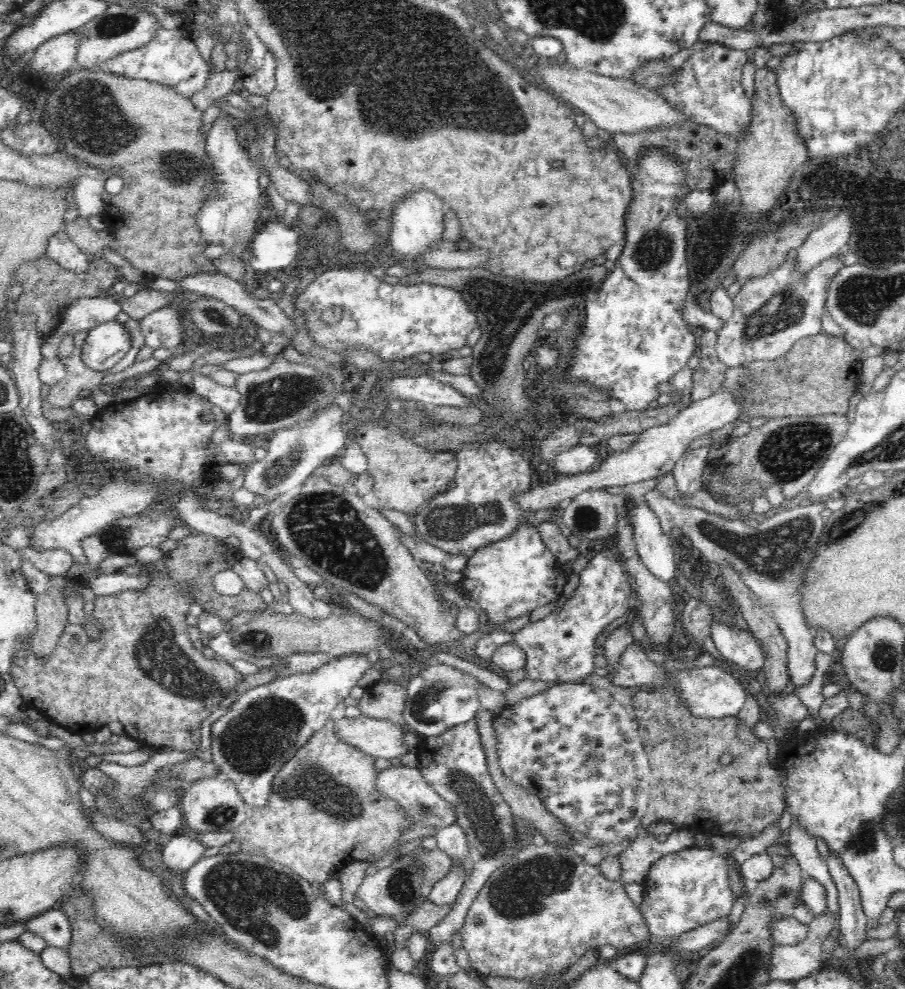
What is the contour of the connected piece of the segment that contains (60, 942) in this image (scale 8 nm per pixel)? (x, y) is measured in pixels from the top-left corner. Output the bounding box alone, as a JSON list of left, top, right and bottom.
[25,910,72,949]

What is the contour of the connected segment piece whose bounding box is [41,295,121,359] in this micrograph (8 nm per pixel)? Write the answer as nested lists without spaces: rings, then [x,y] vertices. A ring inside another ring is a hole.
[[[110,296],[79,298],[72,301],[65,310],[65,317],[54,334],[44,340],[42,359],[54,358],[64,336],[73,336],[78,332],[88,332],[96,326],[114,321],[121,311],[121,305]]]

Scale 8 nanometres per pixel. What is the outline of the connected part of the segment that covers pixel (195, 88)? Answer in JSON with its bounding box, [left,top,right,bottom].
[106,16,212,99]

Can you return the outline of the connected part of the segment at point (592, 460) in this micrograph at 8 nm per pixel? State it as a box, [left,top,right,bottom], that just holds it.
[551,445,598,475]

